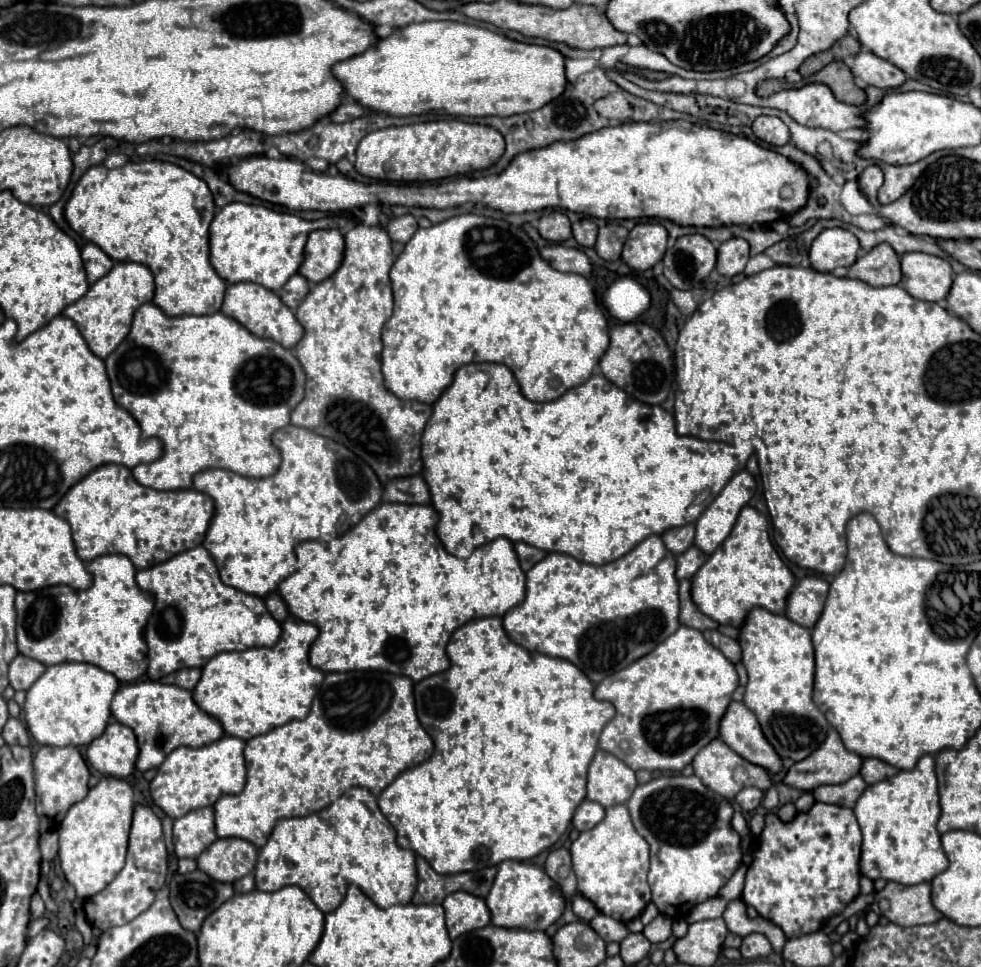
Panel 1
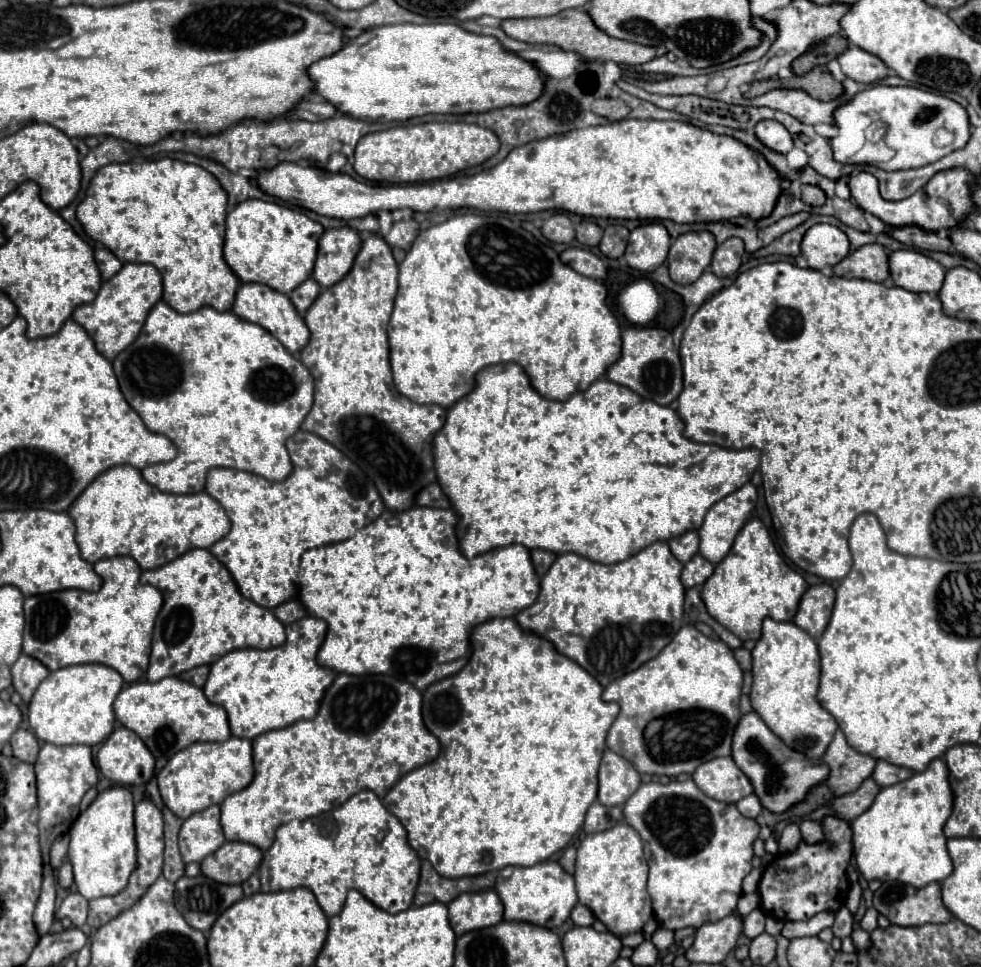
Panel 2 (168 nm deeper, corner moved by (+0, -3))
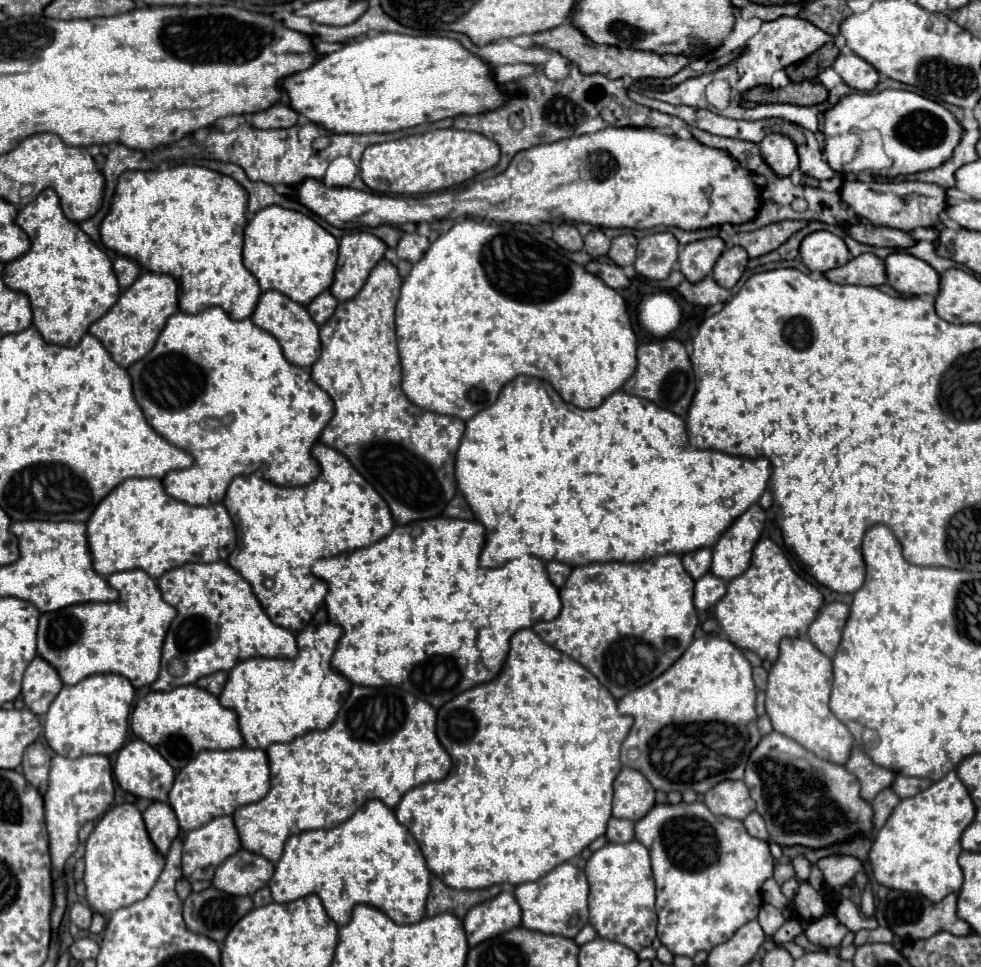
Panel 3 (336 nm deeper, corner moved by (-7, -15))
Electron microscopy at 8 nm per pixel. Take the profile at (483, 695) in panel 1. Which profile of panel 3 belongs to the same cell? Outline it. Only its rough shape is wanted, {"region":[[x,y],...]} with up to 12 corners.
{"region":[[532,629],[394,809],[452,889],[606,833],[632,717]]}

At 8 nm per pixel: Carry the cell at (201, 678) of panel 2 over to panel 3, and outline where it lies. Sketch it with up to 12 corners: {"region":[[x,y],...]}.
{"region":[[218,671],[202,677],[196,685],[220,695],[228,673]]}

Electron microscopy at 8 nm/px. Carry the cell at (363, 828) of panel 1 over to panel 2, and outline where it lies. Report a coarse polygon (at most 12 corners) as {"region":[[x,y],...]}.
{"region":[[373,791],[277,829],[261,891],[413,905],[419,857]]}

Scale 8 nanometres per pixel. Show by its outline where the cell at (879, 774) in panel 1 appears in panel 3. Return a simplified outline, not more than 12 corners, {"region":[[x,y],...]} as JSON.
{"region":[[898,775],[892,791],[906,799],[930,785],[928,779]]}

